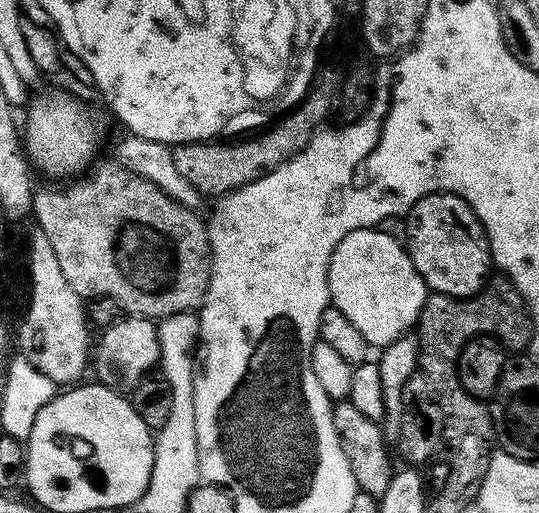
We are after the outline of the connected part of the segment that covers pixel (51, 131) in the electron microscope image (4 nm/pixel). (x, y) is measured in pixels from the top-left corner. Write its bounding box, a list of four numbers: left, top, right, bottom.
[22,90,96,180]

